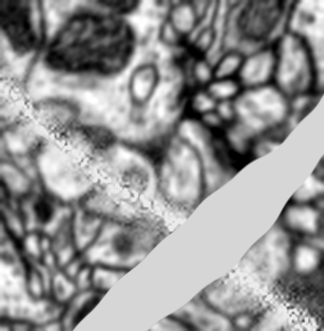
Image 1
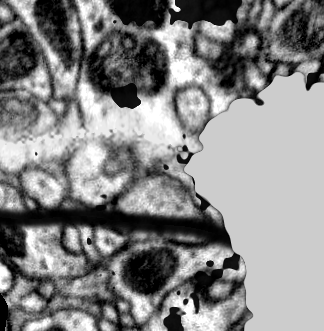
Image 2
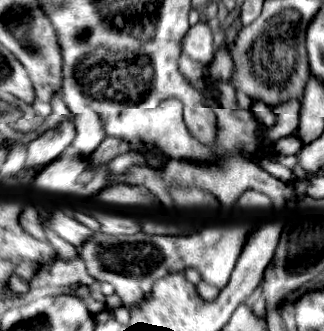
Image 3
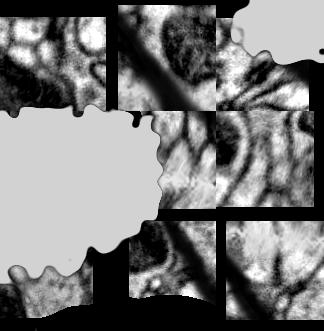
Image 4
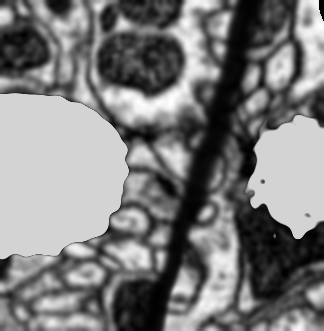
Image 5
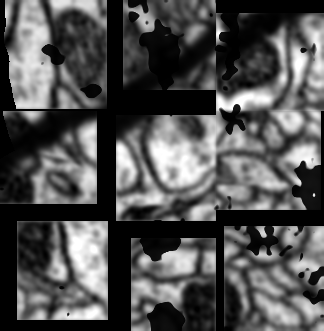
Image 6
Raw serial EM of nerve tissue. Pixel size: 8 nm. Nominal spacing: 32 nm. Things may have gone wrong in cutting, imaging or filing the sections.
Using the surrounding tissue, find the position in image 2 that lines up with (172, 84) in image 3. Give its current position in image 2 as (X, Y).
(189, 71)

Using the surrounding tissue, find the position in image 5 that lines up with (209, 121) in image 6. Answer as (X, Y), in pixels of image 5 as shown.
(182, 131)

